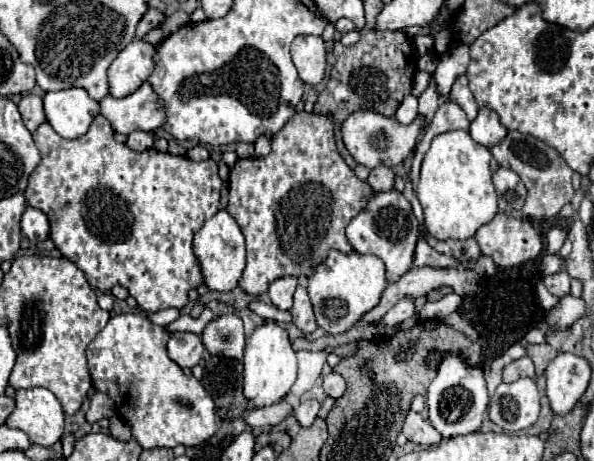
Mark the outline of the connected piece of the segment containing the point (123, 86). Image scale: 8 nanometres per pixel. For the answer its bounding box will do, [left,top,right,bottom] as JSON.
[109,39,155,97]

